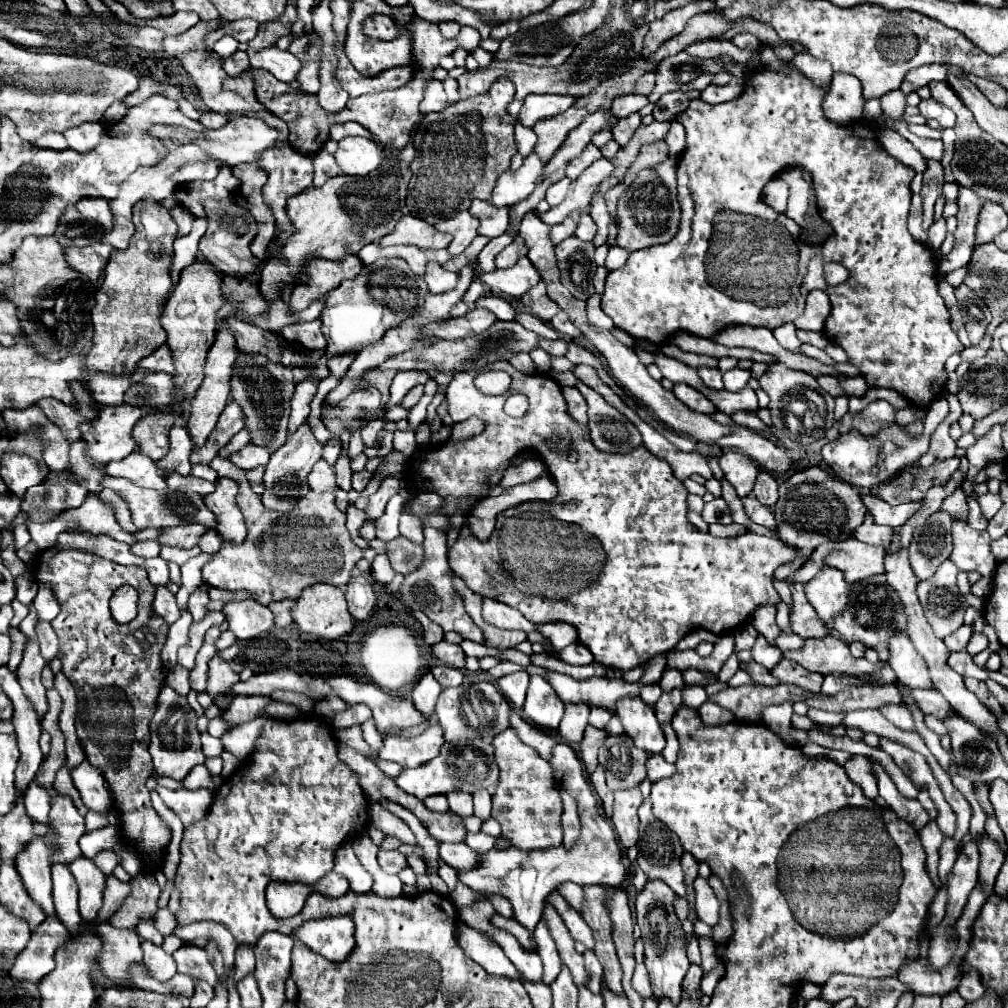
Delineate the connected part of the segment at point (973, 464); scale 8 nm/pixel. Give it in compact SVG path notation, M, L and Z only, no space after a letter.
M994 425L986 435L978 437L972 447L966 449L966 459L969 462L966 479L962 483L962 491L966 495L974 495L974 479L976 473L990 463L999 463L1007 458L1007 453L1002 446L1002 425Z

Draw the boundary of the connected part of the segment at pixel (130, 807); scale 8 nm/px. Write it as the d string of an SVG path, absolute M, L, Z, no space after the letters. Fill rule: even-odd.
M58 547L58 549L46 549L38 555L38 563L34 569L34 577L38 583L48 583L52 587L54 597L60 603L60 615L52 621L52 627L58 631L60 637L60 661L62 661L62 673L70 679L70 683L76 687L80 709L78 709L78 737L80 745L86 753L86 759L100 767L104 771L104 777L110 785L110 791L114 795L116 809L120 811L122 819L122 831L126 839L136 845L140 851L156 851L160 853L170 843L170 829L160 821L158 813L154 811L150 803L150 791L146 787L146 781L154 773L154 763L148 753L150 743L150 715L154 715L154 703L158 697L158 683L164 679L160 651L168 637L168 623L154 615L152 611L152 599L154 599L154 585L146 579L146 571L140 567L124 567L114 561L102 559L98 555L90 555L84 551L74 551L70 547ZM120 585L132 585L140 593L138 603L138 617L128 625L118 625L110 615L110 597Z

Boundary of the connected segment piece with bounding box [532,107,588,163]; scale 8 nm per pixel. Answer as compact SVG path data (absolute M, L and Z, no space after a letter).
M570 107L570 111L564 111L554 119L542 119L542 123L536 123L532 129L538 135L538 143L534 147L538 157L546 163L562 147L568 133L576 129L586 115L588 115L588 109Z

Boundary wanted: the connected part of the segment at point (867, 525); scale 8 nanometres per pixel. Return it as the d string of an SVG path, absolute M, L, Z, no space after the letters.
M866 513L866 519L862 523L862 527L858 527L858 531L854 531L854 537L866 545L874 545L874 547L884 547L888 549L890 543L892 543L892 535L894 535L894 529L892 527L882 527L882 525L876 525L874 519Z

